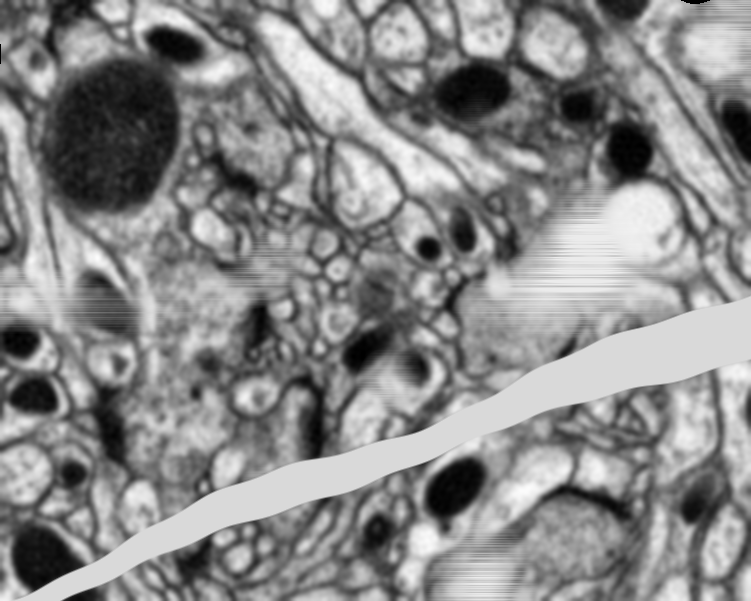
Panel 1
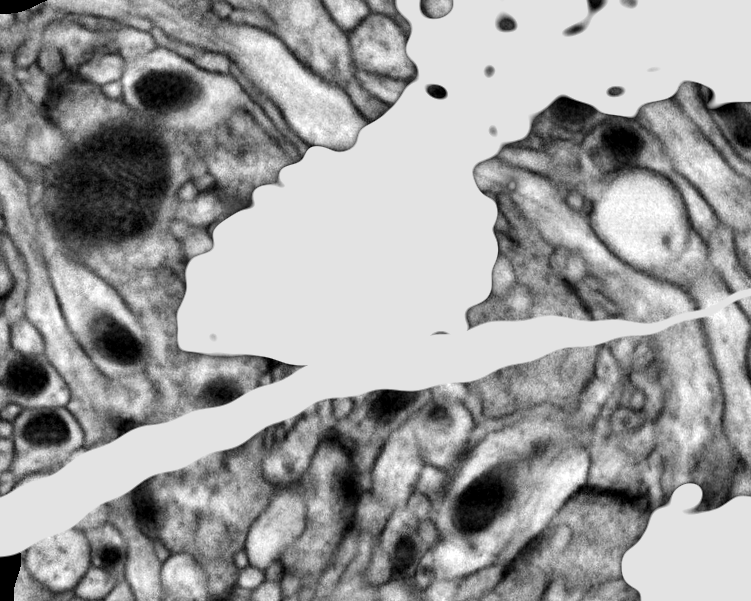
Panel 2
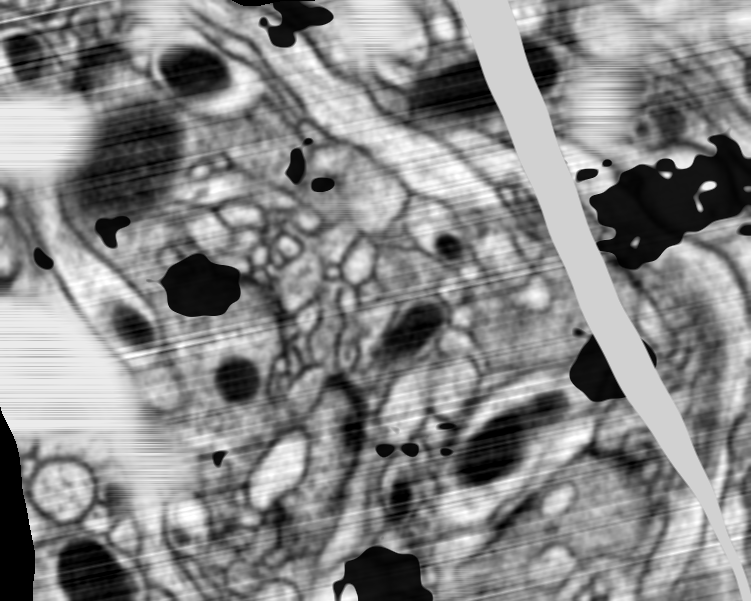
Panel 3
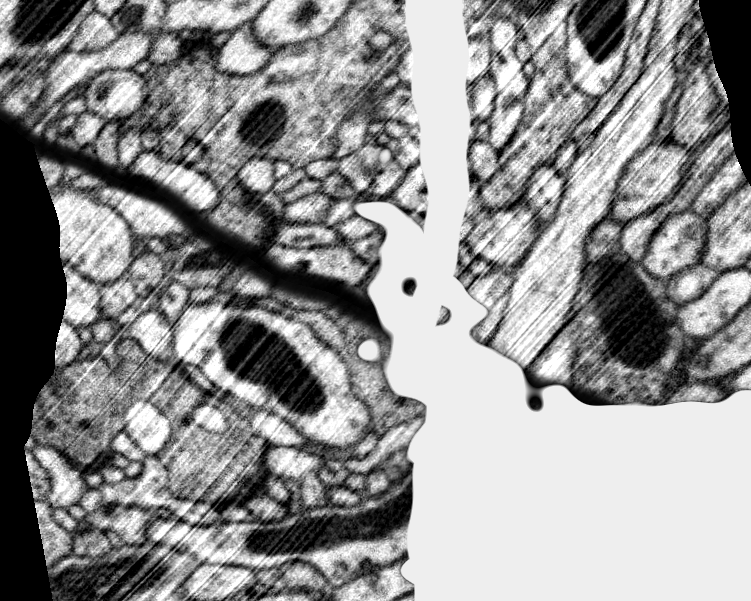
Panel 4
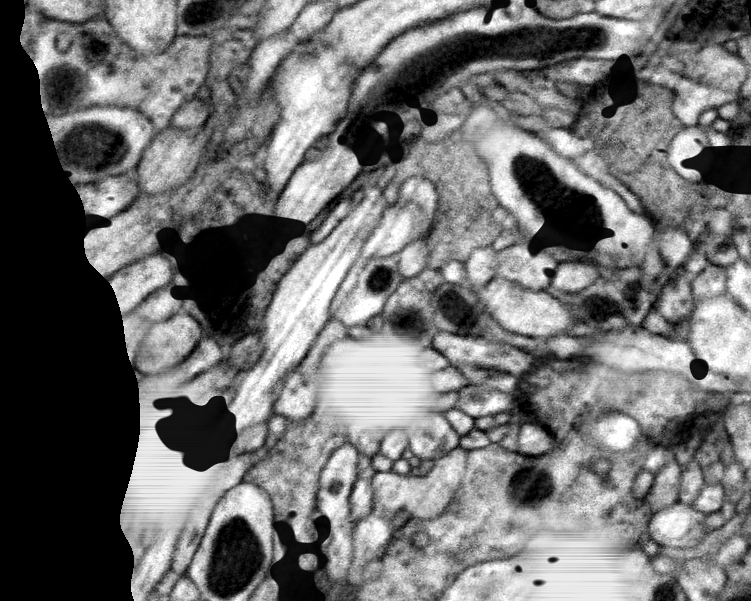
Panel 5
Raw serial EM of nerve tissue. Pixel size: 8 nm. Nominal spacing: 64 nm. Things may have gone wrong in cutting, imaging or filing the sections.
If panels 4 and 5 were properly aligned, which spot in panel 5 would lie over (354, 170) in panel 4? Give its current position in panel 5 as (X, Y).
(444, 434)

